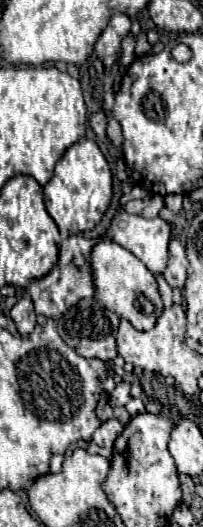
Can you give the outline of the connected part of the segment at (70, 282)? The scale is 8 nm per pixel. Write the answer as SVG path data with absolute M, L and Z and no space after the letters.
M70 236L60 252L60 260L56 268L40 280L34 280L28 286L28 294L36 306L36 314L46 318L58 320L68 308L78 304L82 298L94 296L94 280L92 280L92 266L90 266L90 252L100 238L84 238L84 236Z

